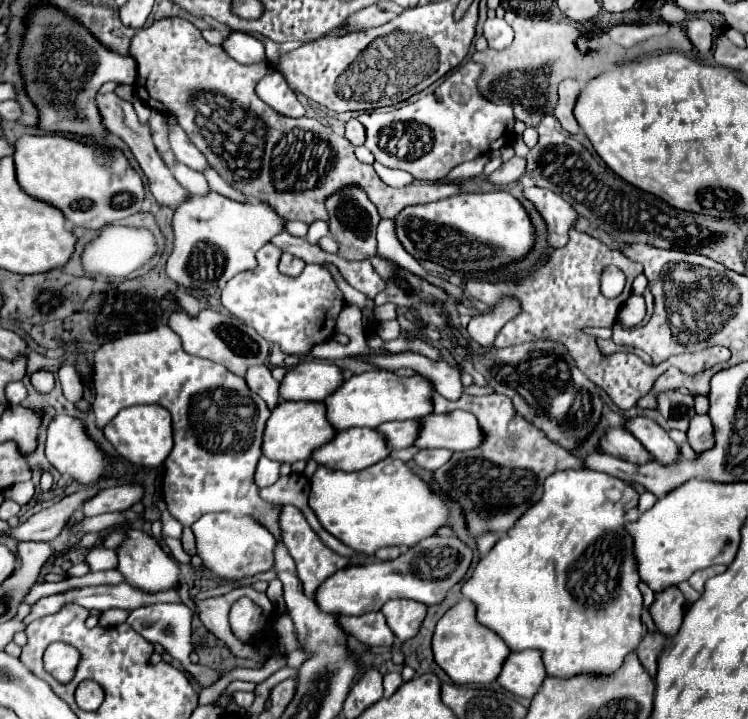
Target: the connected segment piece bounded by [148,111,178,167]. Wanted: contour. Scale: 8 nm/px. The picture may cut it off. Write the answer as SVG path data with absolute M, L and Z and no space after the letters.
M152 111L152 117L148 121L150 125L150 133L152 133L152 141L156 145L156 151L160 153L160 157L164 159L164 163L168 167L174 167L178 161L172 155L172 149L168 147L168 129L166 129L166 115L160 111Z

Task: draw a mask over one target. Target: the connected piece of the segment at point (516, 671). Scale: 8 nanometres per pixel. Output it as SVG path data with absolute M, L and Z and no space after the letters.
M528 649L508 655L502 673L498 677L498 683L510 693L530 699L538 691L544 677L546 671L540 653L536 649Z

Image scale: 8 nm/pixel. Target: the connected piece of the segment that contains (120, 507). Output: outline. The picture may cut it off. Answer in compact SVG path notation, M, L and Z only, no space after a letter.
M116 485L108 489L100 489L94 497L86 499L82 503L84 517L94 517L100 513L112 513L112 511L126 511L136 501L142 499L144 489L140 485Z

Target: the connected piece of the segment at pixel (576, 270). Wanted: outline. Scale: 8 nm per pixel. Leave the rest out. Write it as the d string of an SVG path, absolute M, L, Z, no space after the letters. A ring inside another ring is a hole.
M572 227L568 235L570 235L570 239L564 247L552 249L552 253L548 255L548 259L544 263L540 263L534 271L520 277L518 281L512 281L512 283L468 281L464 285L464 289L468 289L468 297L478 299L486 305L492 305L498 299L498 295L506 295L506 293L516 295L520 299L522 313L516 319L512 319L510 323L506 323L506 327L498 333L496 343L494 343L496 347L526 343L528 339L538 339L538 337L550 337L550 339L562 341L568 347L568 351L572 353L580 371L584 371L584 375L590 381L594 381L600 389L604 389L608 393L608 397L614 401L614 405L622 411L634 407L636 401L642 395L646 395L652 389L654 381L670 367L678 367L686 375L696 375L696 373L702 373L702 371L714 367L716 363L730 359L730 351L726 347L710 347L710 349L698 351L698 353L684 353L684 355L670 357L664 363L660 363L658 367L646 365L638 355L634 355L630 351L618 351L612 355L604 355L596 345L596 337L586 333L584 329L614 325L614 321L618 317L618 307L624 305L624 301L630 297L632 281L638 273L642 273L642 265L630 261L622 251L608 249L604 243L590 237L588 233L578 231L576 227ZM604 265L616 265L626 275L626 287L624 287L622 295L618 295L616 299L606 299L600 293L600 271L604 269Z

